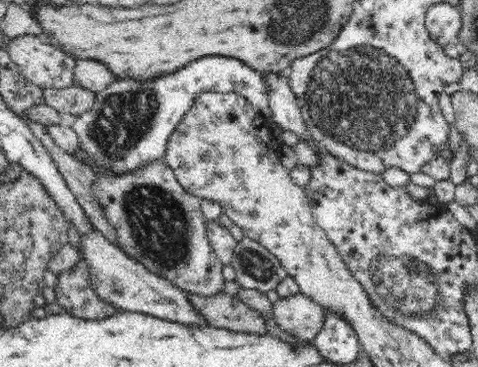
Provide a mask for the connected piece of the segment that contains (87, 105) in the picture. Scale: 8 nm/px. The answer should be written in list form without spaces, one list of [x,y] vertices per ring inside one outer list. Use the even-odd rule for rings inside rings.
[[[78,84],[61,89],[43,89],[44,103],[59,112],[66,112],[78,116],[92,108],[95,95]]]

